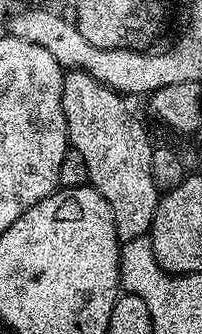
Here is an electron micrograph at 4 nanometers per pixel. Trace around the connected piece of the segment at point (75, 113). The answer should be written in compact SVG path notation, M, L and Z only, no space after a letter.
M74 70L68 71L63 78L63 113L65 114L65 122L67 123L67 139L70 147L77 154L81 154L85 158L85 166L89 166L89 184L90 187L97 190L97 194L101 194L101 198L105 198L105 202L109 202L109 210L113 214L113 222L115 223L115 229L119 235L120 241L132 240L133 238L141 238L148 235L151 230L151 223L153 218L157 214L157 206L161 199L161 193L157 185L153 182L153 154L151 149L153 147L153 141L147 137L147 132L143 129L143 124L137 117L131 113L131 108L127 104L128 101L124 99L120 93L112 90L109 86L105 86L101 82L97 82L97 78L93 78L88 72L77 72Z

